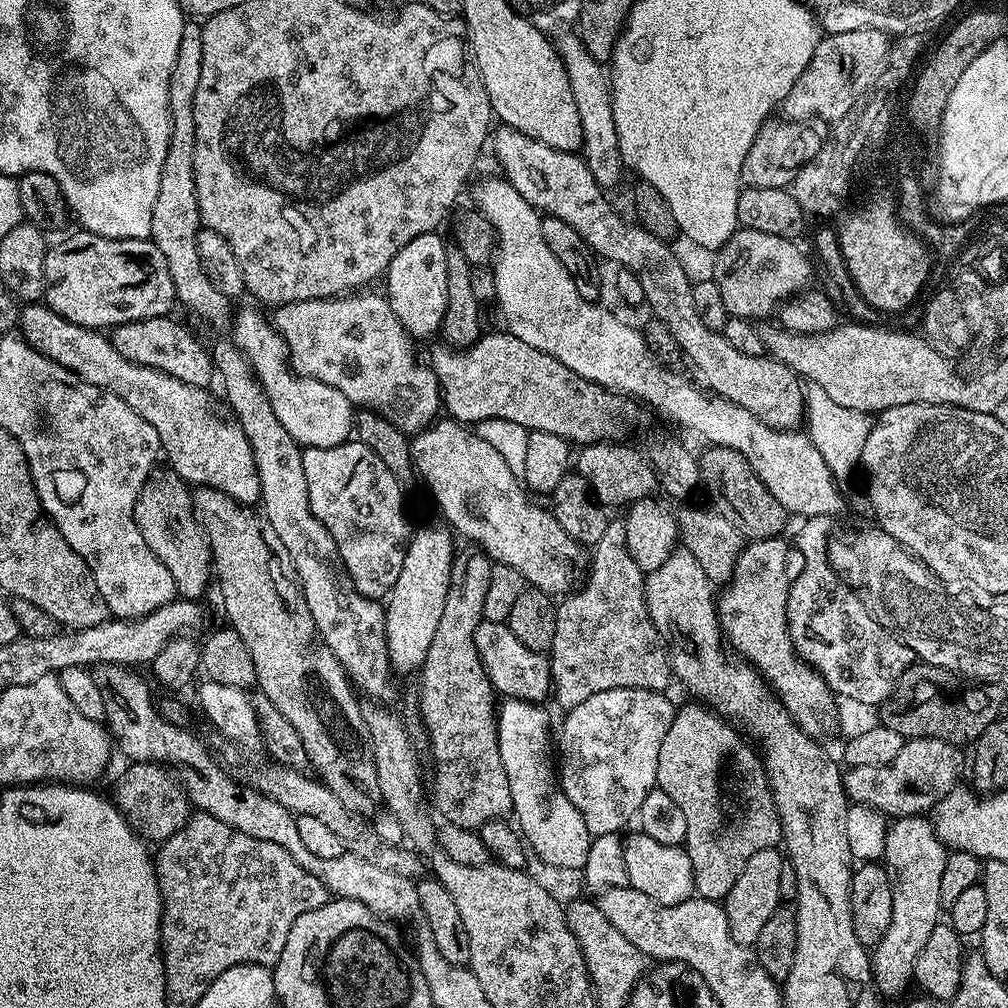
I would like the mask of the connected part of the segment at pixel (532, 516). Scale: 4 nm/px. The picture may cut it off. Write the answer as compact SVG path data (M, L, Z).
M440 418L411 437L410 449L415 475L424 479L429 494L436 499L441 514L449 520L447 523L453 533L461 532L466 539L473 540L476 543L473 545L487 554L489 560L514 566L514 570L522 574L525 585L542 590L547 596L556 598L573 591L572 564L579 562L582 545L570 538L562 526L558 526L555 516L547 507L539 508L528 501L529 493L525 485L518 479L517 473L506 466L506 458L502 458L502 454L498 454L490 442L482 442L471 427L451 418Z

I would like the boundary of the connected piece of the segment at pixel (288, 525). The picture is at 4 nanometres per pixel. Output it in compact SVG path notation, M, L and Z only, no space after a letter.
M231 339L220 340L210 348L212 354L212 366L215 375L224 383L224 396L228 399L227 407L234 413L234 419L240 425L240 429L246 434L250 442L250 450L254 454L254 462L258 470L258 482L260 483L259 507L262 509L264 519L274 526L274 534L278 534L282 546L290 554L290 562L294 562L294 570L298 574L298 582L302 586L302 594L306 598L306 606L310 606L310 618L314 618L316 633L320 635L326 647L332 651L334 658L344 667L344 672L349 681L361 693L368 695L367 699L372 702L379 702L381 705L391 705L391 700L396 696L396 680L394 669L388 657L388 647L386 646L386 622L384 621L385 605L380 600L372 600L364 596L356 588L352 576L346 570L342 558L338 554L338 546L326 530L322 522L310 510L310 498L308 497L308 483L306 474L302 470L302 446L278 422L278 417L274 415L274 406L270 406L270 398L266 398L264 388L260 380L256 377L256 372L240 347Z

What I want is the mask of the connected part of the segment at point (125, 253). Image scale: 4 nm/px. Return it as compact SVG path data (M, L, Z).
M83 230L49 247L42 300L62 318L97 330L167 316L177 303L170 266L153 240L111 240Z

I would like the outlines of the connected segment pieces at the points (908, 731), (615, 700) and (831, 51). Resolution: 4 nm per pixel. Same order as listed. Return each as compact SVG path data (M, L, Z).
M923 662L913 663L902 674L889 700L879 705L879 723L909 740L938 738L957 746L975 745L977 738L1005 711L1005 689L999 684L968 686L961 696L952 696L944 669Z
M615 688L590 694L586 702L567 709L558 738L558 777L561 790L578 808L590 836L623 833L628 823L637 819L643 799L654 789L654 769L662 738L670 730L676 708L664 692L641 688Z
M878 27L827 33L821 37L810 62L784 99L783 115L796 122L812 116L830 120L829 122L841 120L851 106L865 95L863 92L876 84L873 75L882 70L883 39L887 34L883 27Z

